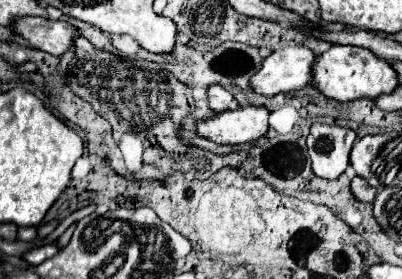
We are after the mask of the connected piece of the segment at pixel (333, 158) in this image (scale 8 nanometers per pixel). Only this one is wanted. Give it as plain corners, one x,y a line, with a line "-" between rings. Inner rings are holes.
313,124
307,136
307,150
313,162
313,172
321,178
335,180
349,166
351,146
357,134
343,126

